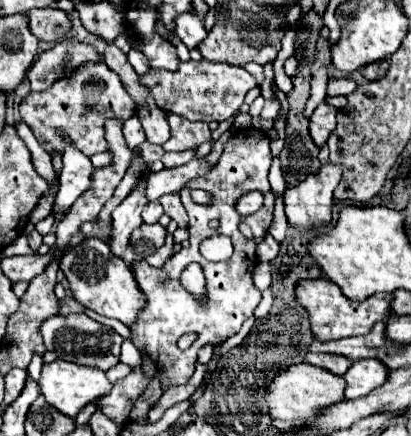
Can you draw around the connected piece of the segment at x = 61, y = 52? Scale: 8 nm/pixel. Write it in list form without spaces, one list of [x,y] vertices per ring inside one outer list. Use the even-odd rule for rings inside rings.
[[[72,40],[58,42],[54,48],[46,50],[38,58],[38,62],[34,62],[34,66],[30,68],[30,72],[28,72],[30,88],[34,92],[42,92],[54,80],[58,80],[62,76],[68,76],[80,64],[98,62],[98,60],[100,60],[100,56],[94,50],[94,46],[72,42]]]

